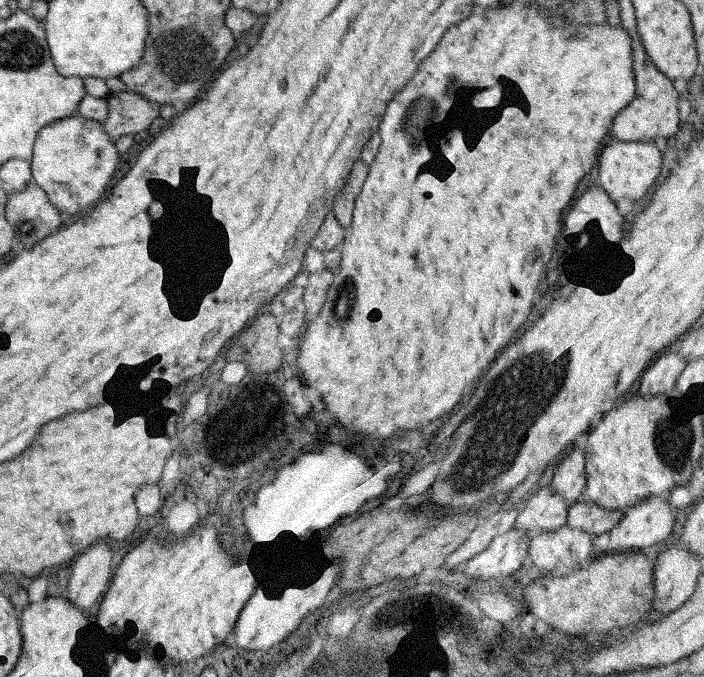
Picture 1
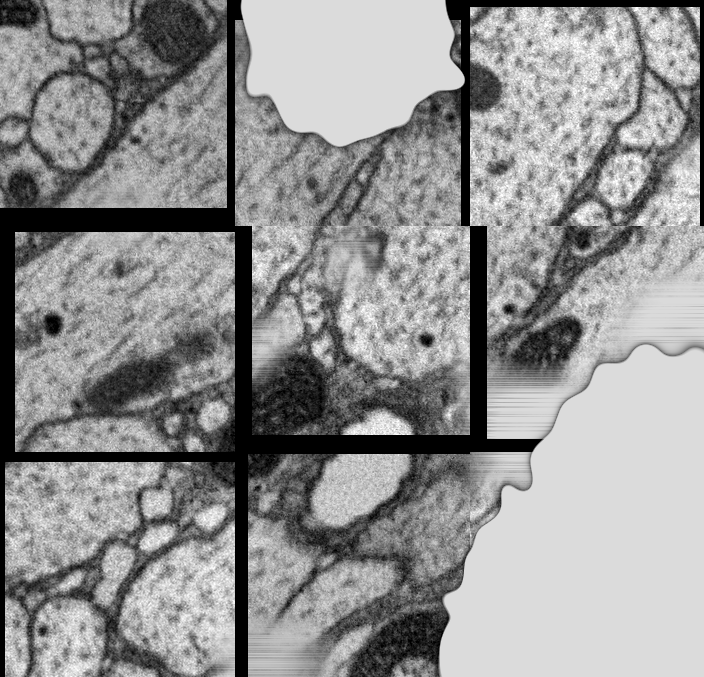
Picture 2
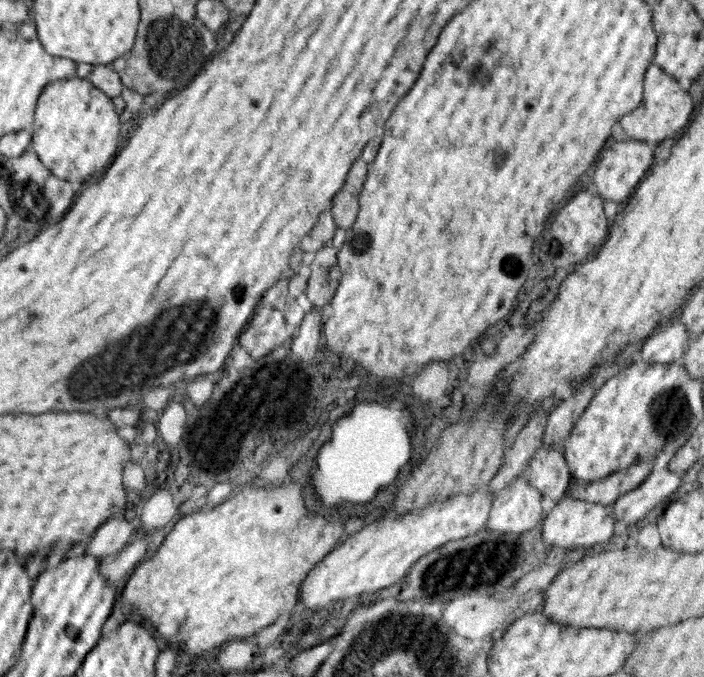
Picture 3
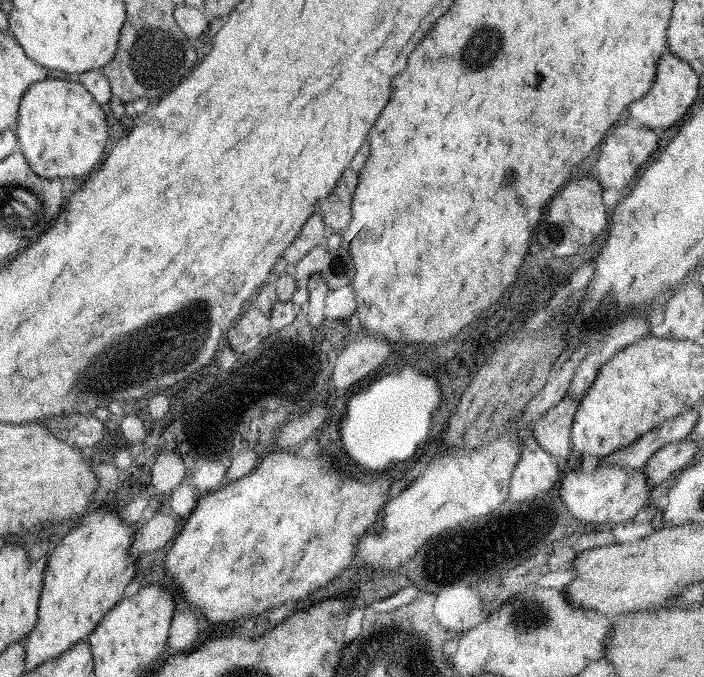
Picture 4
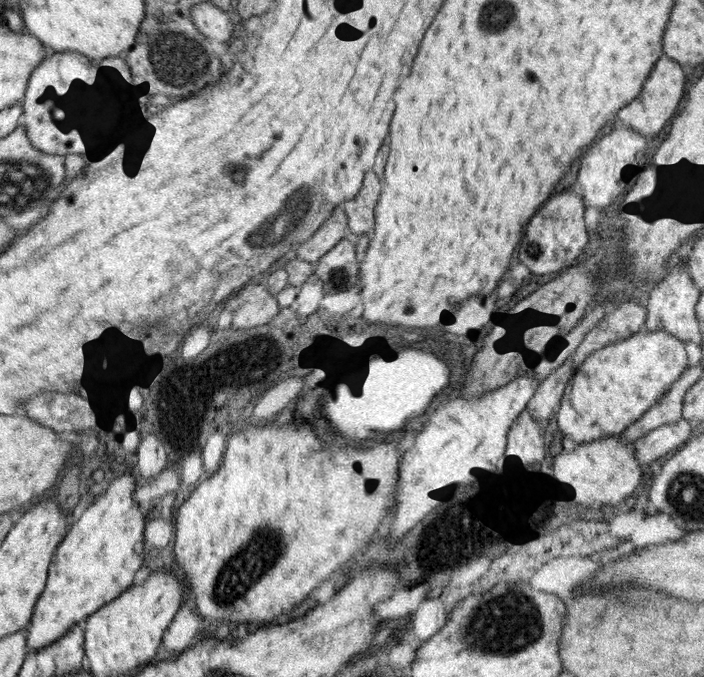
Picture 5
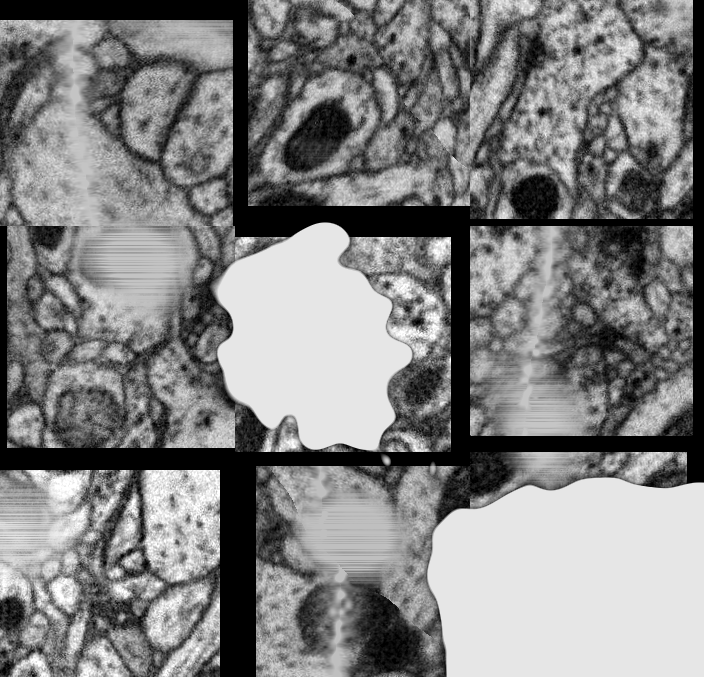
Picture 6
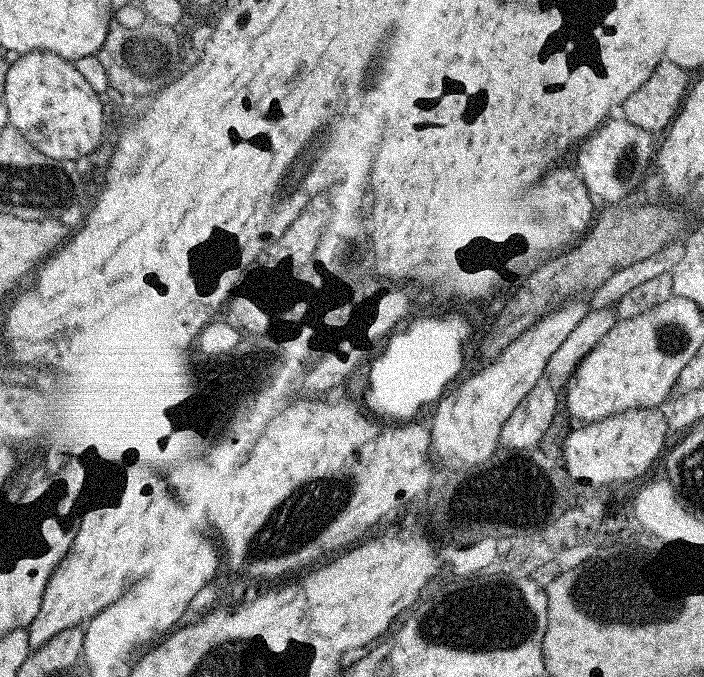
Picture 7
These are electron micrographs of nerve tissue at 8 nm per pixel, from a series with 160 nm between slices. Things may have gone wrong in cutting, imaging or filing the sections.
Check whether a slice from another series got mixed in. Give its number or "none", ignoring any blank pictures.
6

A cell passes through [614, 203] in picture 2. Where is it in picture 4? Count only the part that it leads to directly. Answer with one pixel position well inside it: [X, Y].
[626, 150]

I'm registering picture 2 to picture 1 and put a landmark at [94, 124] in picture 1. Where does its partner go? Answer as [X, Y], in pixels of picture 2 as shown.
[99, 92]

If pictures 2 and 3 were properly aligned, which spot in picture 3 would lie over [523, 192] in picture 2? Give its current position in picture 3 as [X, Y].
[527, 186]

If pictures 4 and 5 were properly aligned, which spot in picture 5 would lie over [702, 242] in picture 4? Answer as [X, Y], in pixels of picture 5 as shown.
[688, 256]

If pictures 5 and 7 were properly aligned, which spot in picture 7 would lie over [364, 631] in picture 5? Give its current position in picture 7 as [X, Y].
[373, 611]

